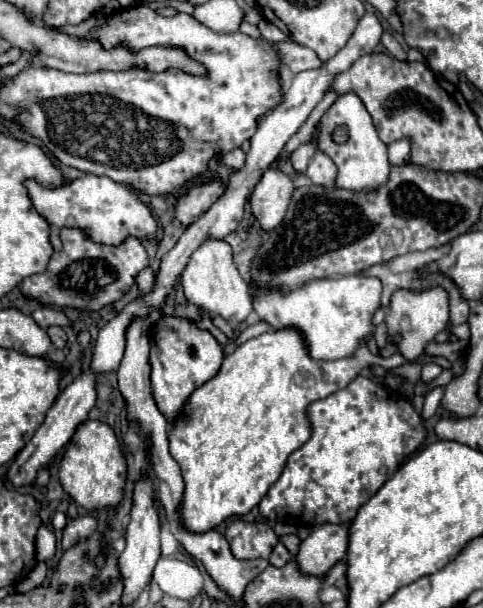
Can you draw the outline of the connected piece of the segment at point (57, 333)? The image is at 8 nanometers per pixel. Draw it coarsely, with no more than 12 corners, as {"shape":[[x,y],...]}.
{"shape":[[50,326],[48,336],[56,348],[66,346],[66,332]]}

